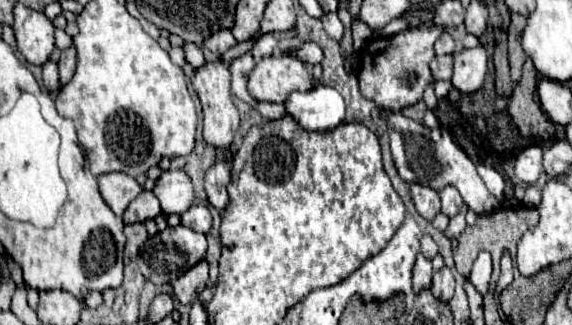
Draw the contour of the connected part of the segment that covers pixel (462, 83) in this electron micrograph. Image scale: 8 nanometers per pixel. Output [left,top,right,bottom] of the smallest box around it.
[452,45,488,93]

